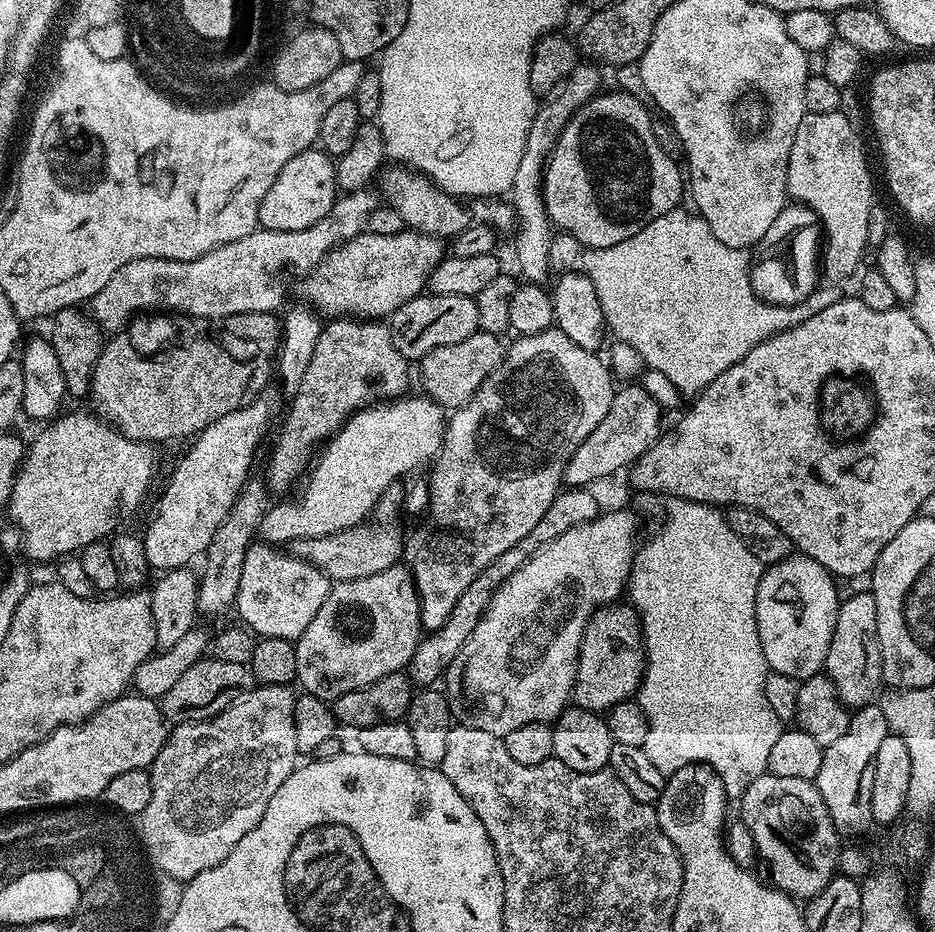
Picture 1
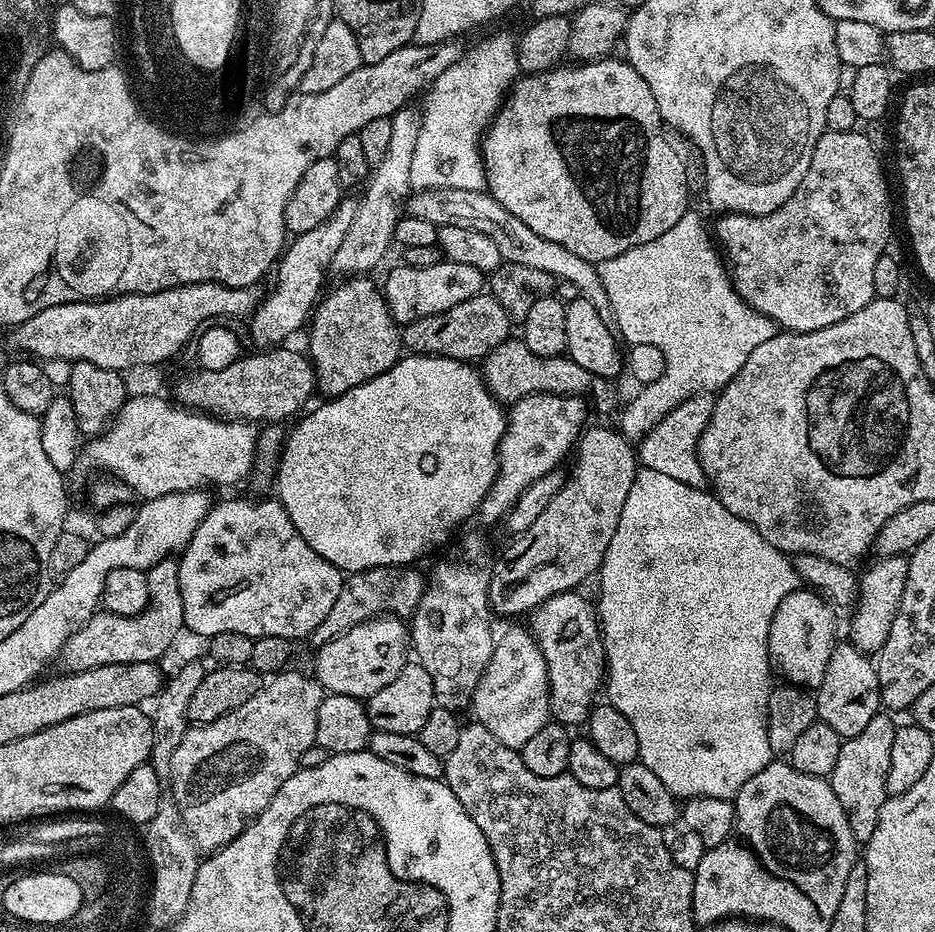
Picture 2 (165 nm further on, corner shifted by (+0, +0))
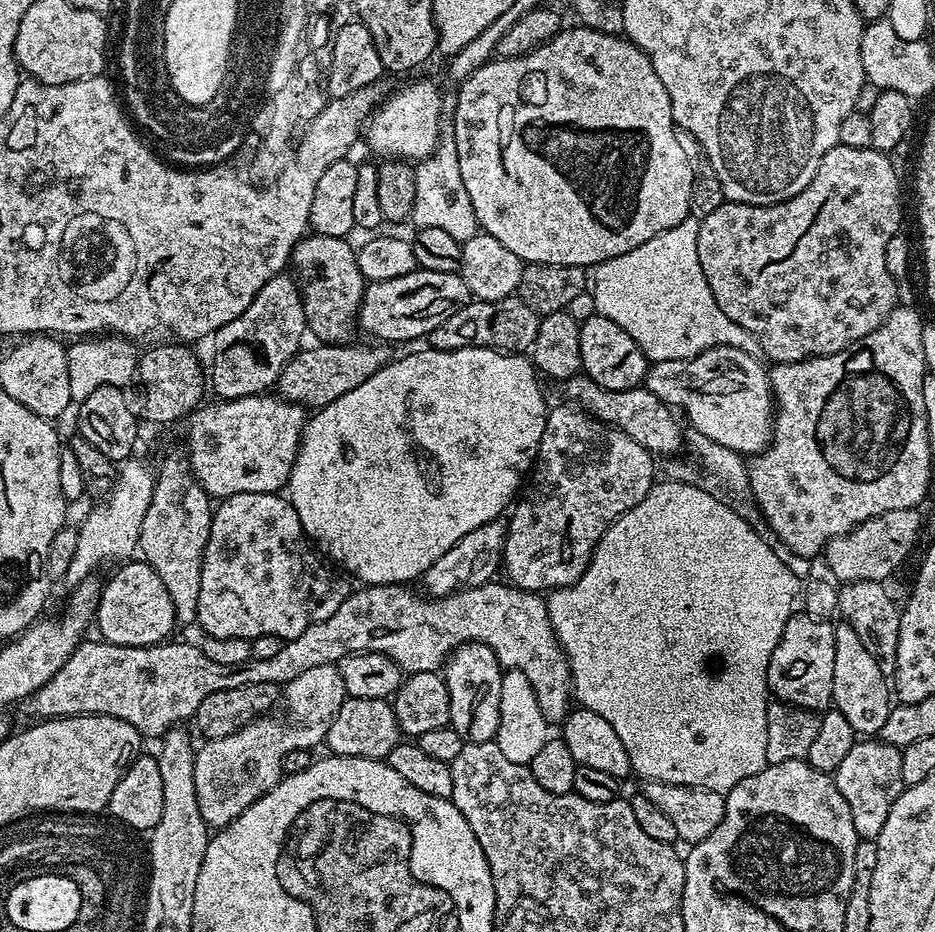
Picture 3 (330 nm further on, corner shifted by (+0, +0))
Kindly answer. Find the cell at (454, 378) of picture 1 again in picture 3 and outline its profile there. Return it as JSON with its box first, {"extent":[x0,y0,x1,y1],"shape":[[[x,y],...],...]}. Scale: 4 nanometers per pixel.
{"extent":[563,374,680,457],"shape":[[[583,374],[573,376],[563,388],[568,395],[565,397],[577,408],[584,409],[612,428],[622,430],[630,438],[634,438],[638,446],[642,446],[657,457],[666,455],[680,436],[680,424],[676,421],[677,413],[669,405],[663,404],[658,394],[654,394],[649,388],[641,386],[630,390],[606,390],[598,386],[598,382]]]}

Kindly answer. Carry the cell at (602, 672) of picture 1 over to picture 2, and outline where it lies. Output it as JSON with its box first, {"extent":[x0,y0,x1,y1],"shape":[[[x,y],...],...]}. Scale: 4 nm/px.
{"extent":[530,591,606,725],"shape":[[[579,591],[554,594],[539,604],[530,614],[530,631],[542,650],[548,671],[550,716],[557,724],[587,725],[588,713],[593,707],[592,695],[601,691],[606,680],[604,638],[600,635],[597,609]]]}

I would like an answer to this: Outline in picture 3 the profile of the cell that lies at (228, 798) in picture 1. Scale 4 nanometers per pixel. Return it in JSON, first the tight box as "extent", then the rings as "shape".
{"extent":[194,664,345,806],"shape":[[[336,664],[313,666],[312,669],[304,671],[303,674],[298,674],[298,678],[294,678],[289,684],[283,685],[282,708],[284,704],[284,717],[281,720],[276,717],[276,714],[265,714],[253,720],[252,723],[244,725],[243,728],[239,728],[238,731],[226,738],[201,743],[201,748],[199,745],[194,762],[194,778],[198,785],[199,795],[204,798],[212,795],[216,800],[237,800],[240,806],[254,803],[259,796],[263,796],[265,792],[269,792],[271,788],[280,783],[284,772],[284,756],[290,754],[290,750],[315,749],[316,744],[323,745],[327,741],[330,722],[338,714],[345,698],[342,674]]]}

